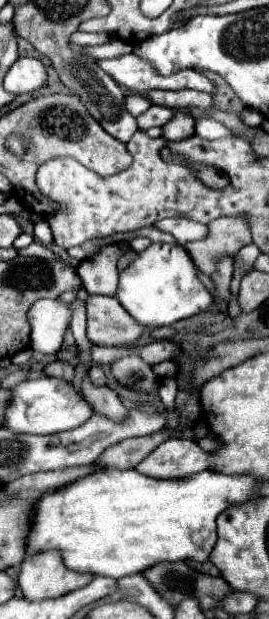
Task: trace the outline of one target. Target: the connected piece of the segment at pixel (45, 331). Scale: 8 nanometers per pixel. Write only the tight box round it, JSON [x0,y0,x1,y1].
[28,299,70,353]

